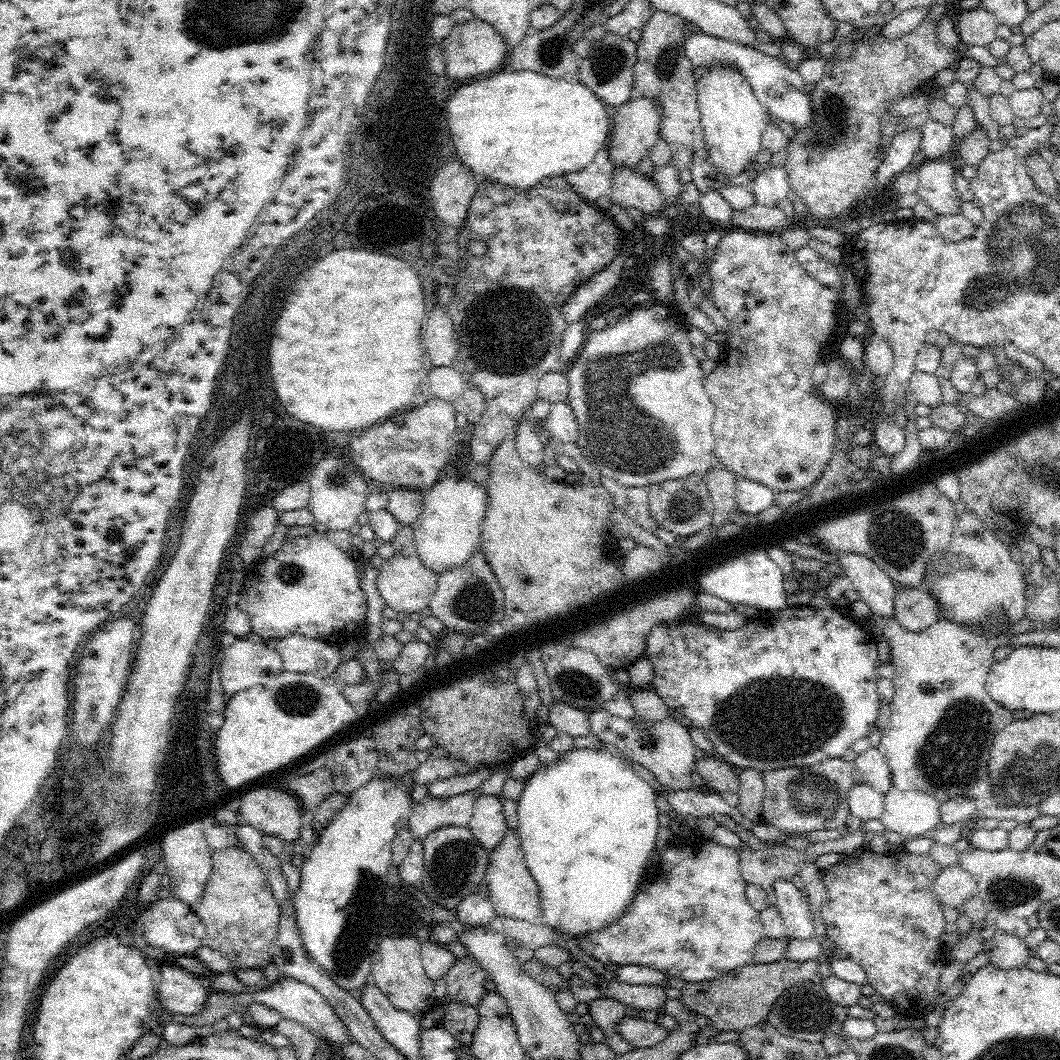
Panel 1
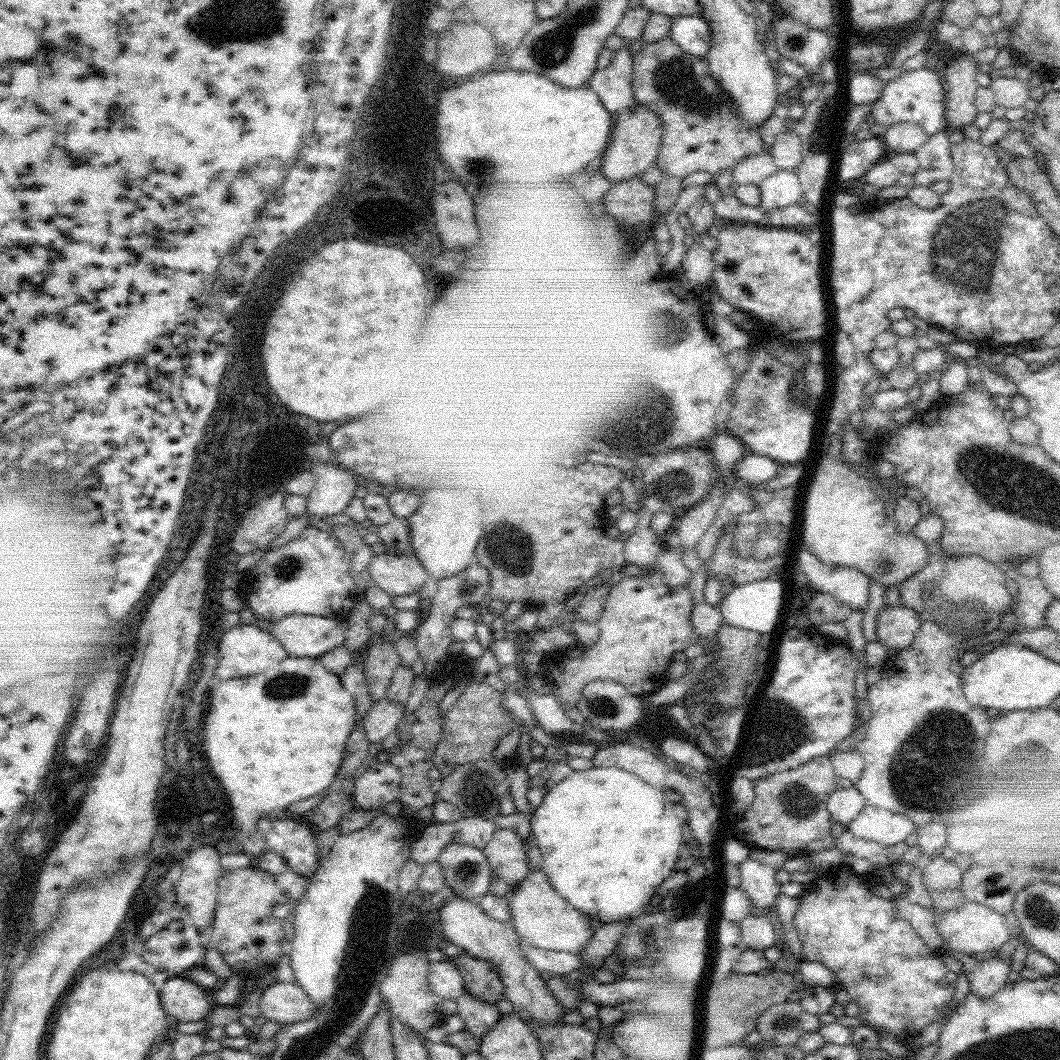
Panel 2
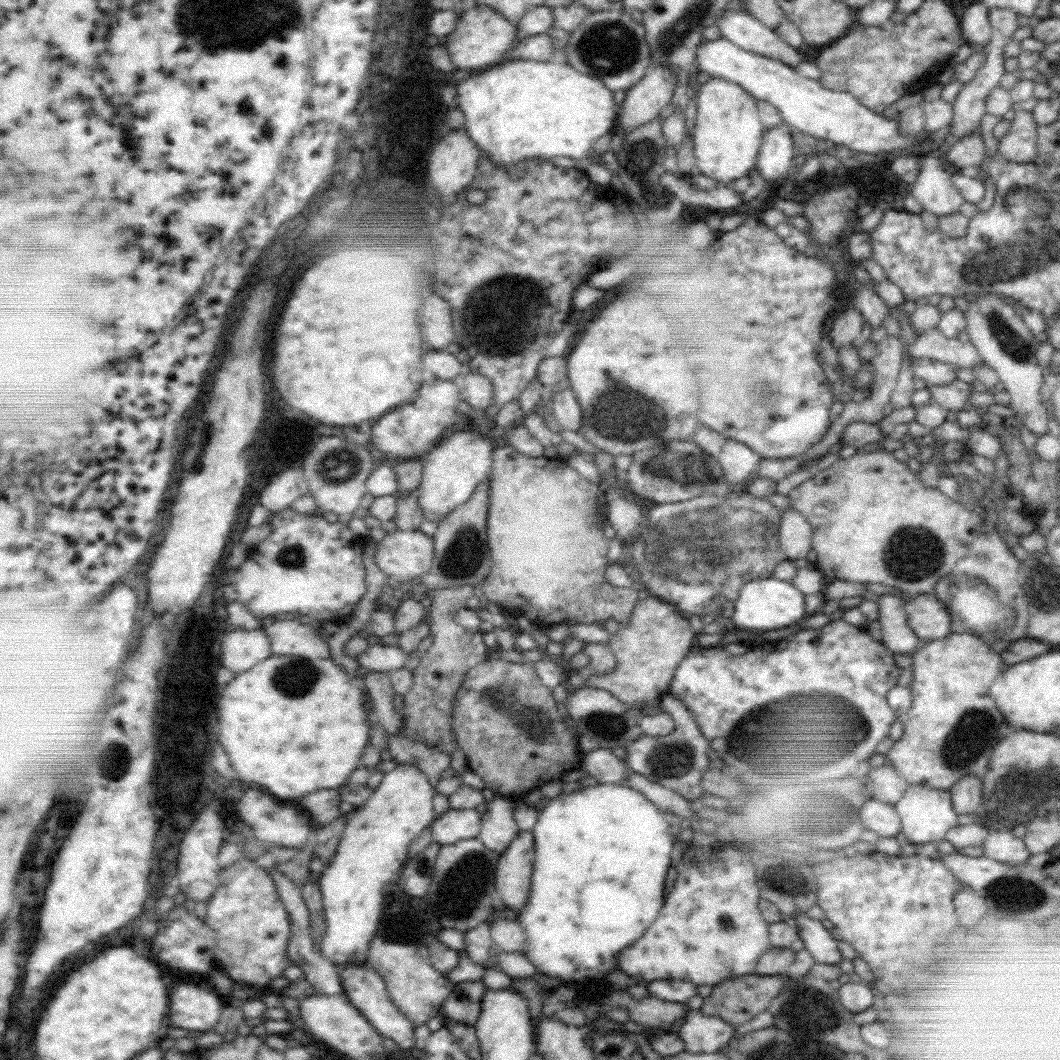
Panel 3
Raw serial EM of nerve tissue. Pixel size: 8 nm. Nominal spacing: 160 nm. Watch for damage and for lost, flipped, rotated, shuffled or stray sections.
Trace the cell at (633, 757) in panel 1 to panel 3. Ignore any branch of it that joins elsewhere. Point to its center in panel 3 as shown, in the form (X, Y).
(678, 762)

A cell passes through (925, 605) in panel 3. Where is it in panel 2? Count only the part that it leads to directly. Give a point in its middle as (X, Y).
(896, 627)

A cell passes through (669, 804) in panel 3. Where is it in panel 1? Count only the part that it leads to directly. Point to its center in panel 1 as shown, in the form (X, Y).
(685, 803)

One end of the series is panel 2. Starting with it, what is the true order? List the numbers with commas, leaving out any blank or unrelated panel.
2, 1, 3

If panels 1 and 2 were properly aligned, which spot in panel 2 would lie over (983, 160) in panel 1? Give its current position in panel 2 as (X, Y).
(965, 145)

